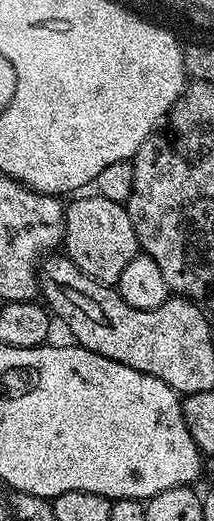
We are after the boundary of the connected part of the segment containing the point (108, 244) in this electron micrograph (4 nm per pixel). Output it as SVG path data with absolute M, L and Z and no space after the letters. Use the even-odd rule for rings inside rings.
M79 195L77 198L79 200L74 200L71 204L67 203L65 205L66 209L66 235L64 237L64 252L65 255L70 257L70 261L74 263L78 269L81 270L84 274L88 274L93 278L93 280L99 280L101 284L108 284L114 286L117 280L120 278L120 274L124 271L124 266L128 264L128 262L132 261L134 256L139 254L140 249L138 246L138 239L136 238L136 230L132 230L132 218L128 218L128 214L126 213L126 205L125 203L119 202L118 204L114 200L109 200L106 196L82 196Z

